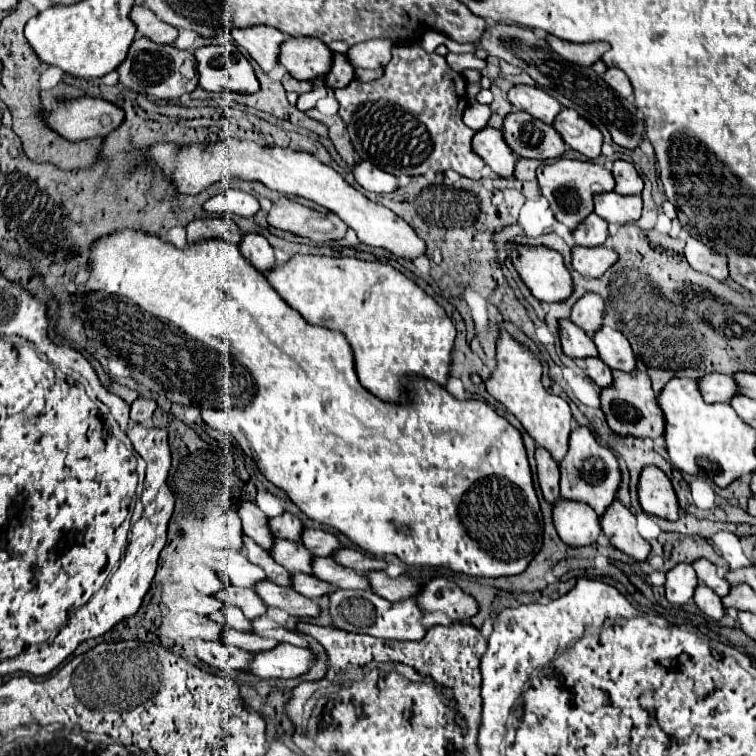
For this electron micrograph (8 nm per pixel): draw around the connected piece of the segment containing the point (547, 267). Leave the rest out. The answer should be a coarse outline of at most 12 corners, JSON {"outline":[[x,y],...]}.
{"outline":[[516,247],[512,261],[538,301],[558,303],[574,283],[558,251]]}

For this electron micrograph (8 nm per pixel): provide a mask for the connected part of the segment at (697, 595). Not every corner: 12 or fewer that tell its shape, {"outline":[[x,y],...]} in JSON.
{"outline":[[706,585],[694,591],[694,603],[712,619],[724,617],[722,599]]}

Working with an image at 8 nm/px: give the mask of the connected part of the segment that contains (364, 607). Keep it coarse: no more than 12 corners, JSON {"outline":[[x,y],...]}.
{"outline":[[336,591],[338,629],[420,641],[416,601],[390,603],[374,591]]}

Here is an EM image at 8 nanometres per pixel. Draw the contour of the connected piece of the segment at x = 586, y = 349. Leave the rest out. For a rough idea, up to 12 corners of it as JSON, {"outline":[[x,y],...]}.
{"outline":[[562,319],[562,349],[570,359],[596,357],[596,345]]}

